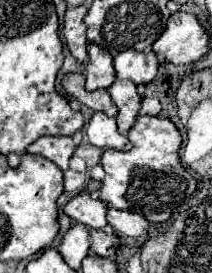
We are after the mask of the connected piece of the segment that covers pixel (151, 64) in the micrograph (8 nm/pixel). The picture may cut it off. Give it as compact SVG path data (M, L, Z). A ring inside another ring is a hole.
M124 50L114 56L116 80L132 80L134 84L148 84L158 72L158 58L154 52Z

